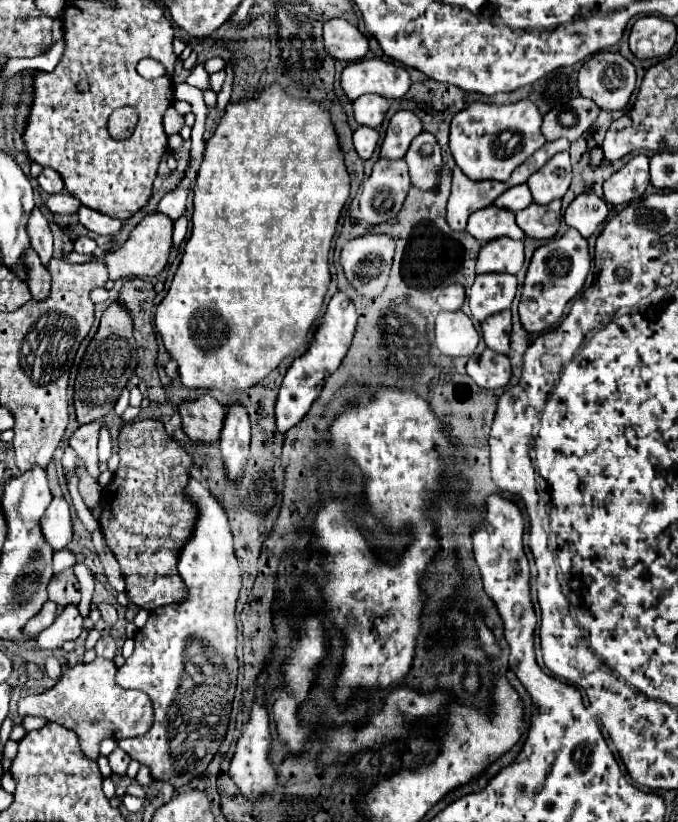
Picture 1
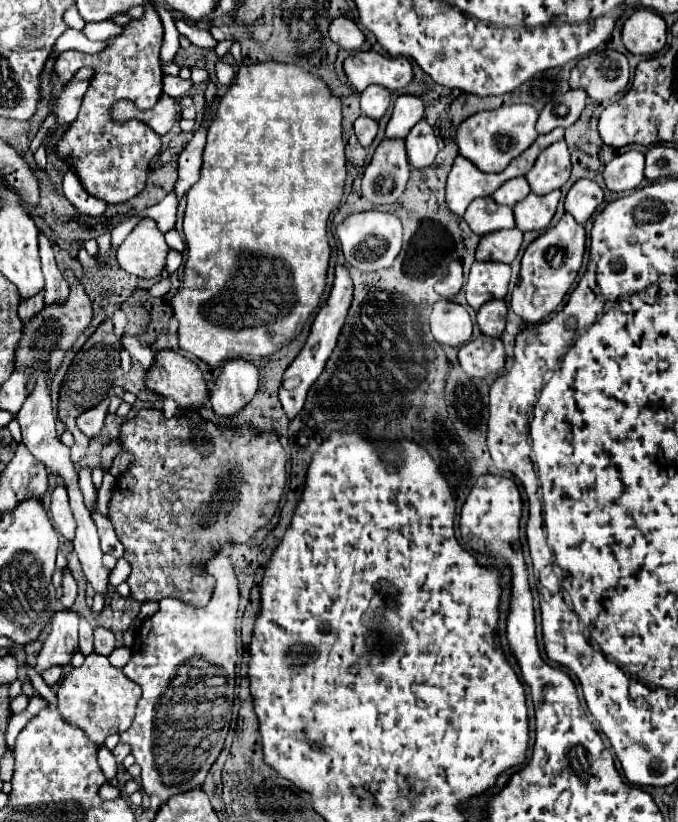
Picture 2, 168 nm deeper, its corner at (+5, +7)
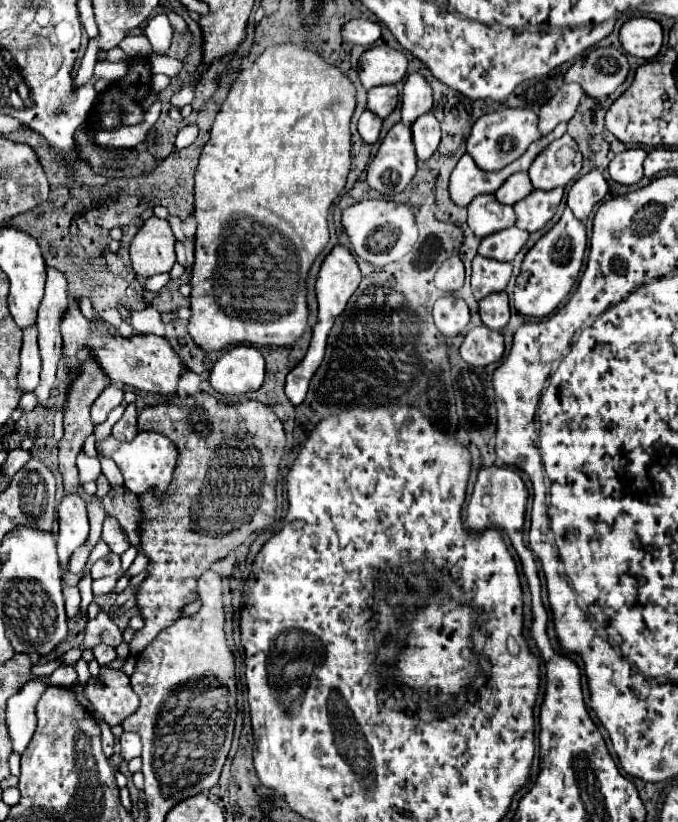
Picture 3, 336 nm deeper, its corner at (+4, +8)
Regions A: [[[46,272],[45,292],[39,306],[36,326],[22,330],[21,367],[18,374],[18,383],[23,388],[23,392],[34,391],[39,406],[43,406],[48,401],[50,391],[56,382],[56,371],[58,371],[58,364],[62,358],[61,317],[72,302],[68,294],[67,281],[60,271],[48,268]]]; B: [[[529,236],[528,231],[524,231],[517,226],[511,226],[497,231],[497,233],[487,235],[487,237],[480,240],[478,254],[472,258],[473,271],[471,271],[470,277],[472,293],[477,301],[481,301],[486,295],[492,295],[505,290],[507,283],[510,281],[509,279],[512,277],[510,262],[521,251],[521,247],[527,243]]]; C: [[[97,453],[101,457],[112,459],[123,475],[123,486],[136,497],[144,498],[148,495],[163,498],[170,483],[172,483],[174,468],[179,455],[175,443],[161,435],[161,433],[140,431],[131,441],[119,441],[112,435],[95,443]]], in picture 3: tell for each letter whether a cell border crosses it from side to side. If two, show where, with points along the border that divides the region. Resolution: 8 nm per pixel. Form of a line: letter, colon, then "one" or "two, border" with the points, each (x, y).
A: two, border (37, 326), (37, 346), (41, 367), (39, 381), (34, 390)
B: two, border (477, 254), (493, 258), (509, 262)
C: one

